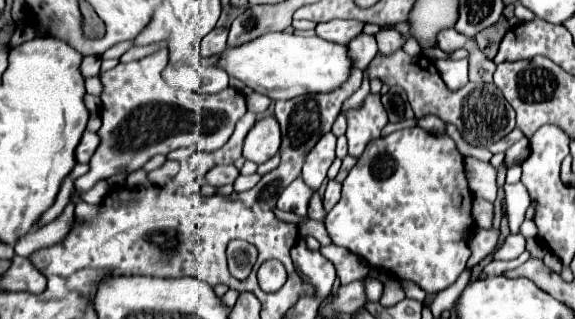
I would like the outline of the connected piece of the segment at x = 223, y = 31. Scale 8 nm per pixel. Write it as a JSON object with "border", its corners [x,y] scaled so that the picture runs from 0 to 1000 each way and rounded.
{"border":[[[372,85],[348,141],[348,172],[351,179],[369,179],[376,166],[386,166],[393,154],[393,122],[397,122],[397,85]]]}

